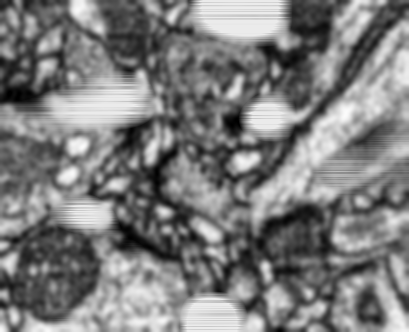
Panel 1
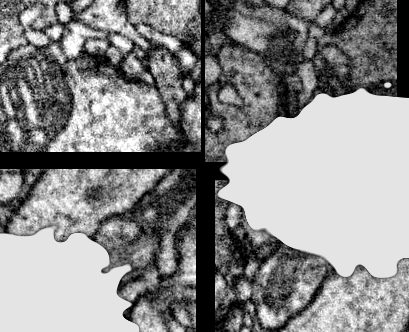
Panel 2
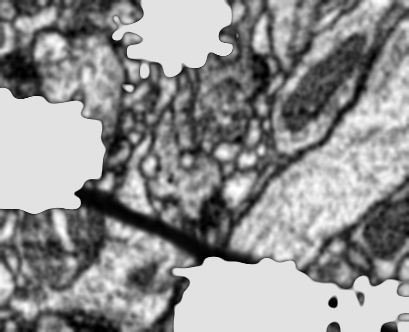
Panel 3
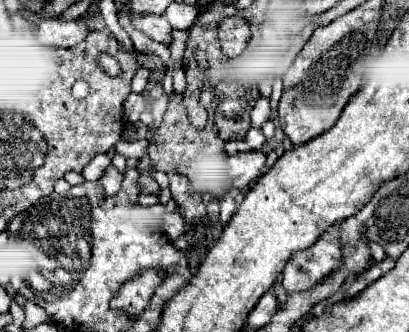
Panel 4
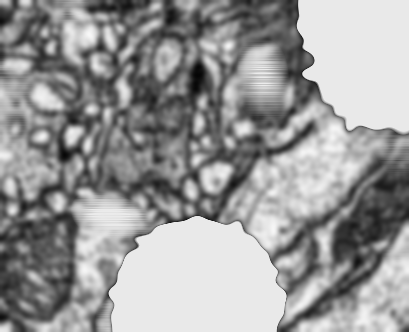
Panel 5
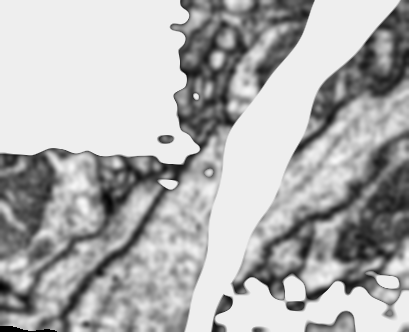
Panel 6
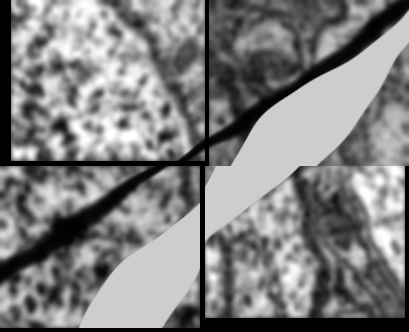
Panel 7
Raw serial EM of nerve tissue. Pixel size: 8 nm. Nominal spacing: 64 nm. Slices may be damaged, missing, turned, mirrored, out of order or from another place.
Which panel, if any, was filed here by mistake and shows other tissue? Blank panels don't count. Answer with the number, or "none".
7

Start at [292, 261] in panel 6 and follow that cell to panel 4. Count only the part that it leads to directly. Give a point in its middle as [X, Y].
[303, 271]

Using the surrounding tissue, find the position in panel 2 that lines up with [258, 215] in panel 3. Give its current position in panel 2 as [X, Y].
[30, 204]

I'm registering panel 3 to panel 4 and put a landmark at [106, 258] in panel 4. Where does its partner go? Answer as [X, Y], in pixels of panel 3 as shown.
[114, 239]

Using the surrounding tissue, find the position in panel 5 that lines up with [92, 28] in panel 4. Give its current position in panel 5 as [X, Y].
[25, 61]

